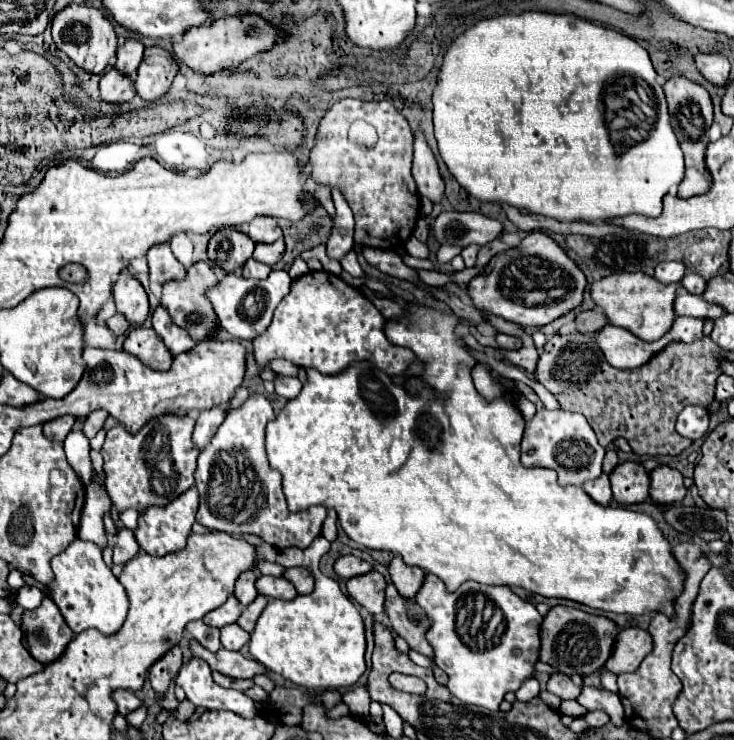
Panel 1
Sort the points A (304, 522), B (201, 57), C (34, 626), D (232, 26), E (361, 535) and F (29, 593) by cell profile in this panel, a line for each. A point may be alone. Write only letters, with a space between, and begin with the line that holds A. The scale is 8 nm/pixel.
A
B D
C
E
F

